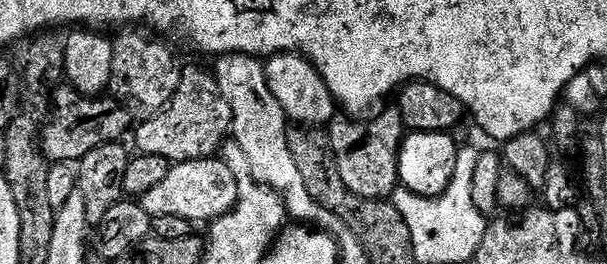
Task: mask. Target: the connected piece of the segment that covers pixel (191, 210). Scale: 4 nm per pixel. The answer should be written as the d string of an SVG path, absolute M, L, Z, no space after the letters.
M213 157L198 158L194 162L179 162L171 165L168 176L152 188L152 192L142 195L140 205L147 214L160 216L180 216L187 218L191 224L209 223L211 220L234 209L240 197L238 182L234 174L222 162L213 162Z

